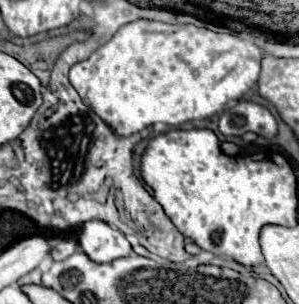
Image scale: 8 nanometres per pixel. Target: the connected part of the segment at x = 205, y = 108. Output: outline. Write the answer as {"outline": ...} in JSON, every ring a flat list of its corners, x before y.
{"outline":[[137,19,123,25,113,39,101,45,89,59,77,63,69,71,69,81,89,105,117,135,133,135,151,123,181,125,221,113,227,101,245,95,259,79,263,51,253,41,241,39,237,33,215,33,195,25,171,25,161,21]]}

